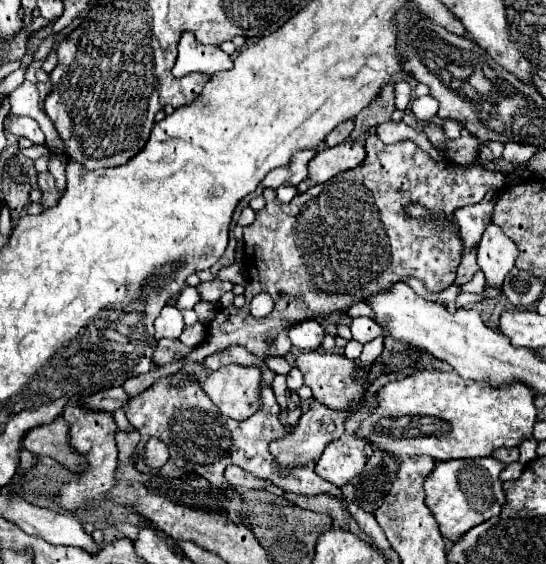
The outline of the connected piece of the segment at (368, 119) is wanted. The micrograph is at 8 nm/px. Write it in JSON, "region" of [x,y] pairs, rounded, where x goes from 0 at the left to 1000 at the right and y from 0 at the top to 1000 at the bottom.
{"region":[[[707,149],[700,156],[696,174],[689,181],[681,181],[674,188],[674,195],[667,195],[667,199],[659,199],[652,206],[652,213],[648,213],[652,216],[652,227],[645,234],[645,245],[656,245],[656,241],[678,234],[681,227],[689,227],[696,220],[714,216],[722,195],[725,195],[725,188],[722,188],[722,152],[718,149]]]}

